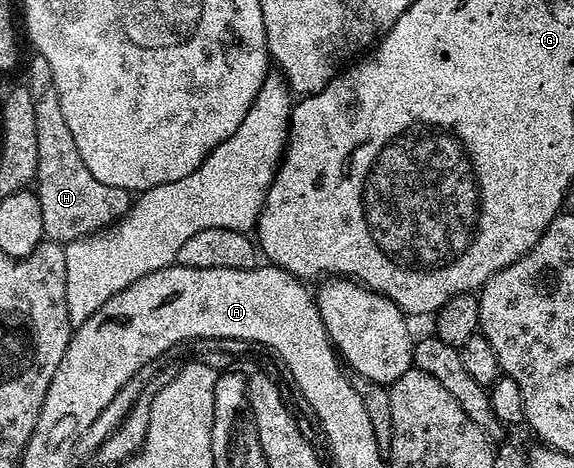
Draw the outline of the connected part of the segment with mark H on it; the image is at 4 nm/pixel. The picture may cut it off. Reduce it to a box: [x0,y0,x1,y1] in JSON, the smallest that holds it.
[25,56,133,243]

